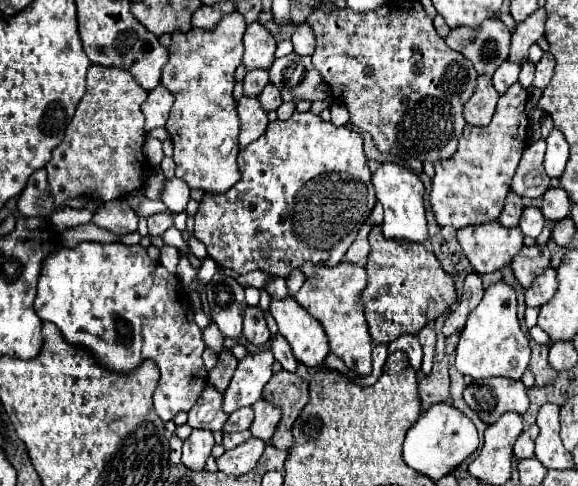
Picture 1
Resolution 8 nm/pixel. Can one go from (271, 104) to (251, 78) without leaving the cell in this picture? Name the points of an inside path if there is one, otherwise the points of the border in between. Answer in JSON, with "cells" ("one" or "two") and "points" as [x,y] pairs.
{"cells":"two","points":[[258,97],[262,93],[262,90],[269,83]]}

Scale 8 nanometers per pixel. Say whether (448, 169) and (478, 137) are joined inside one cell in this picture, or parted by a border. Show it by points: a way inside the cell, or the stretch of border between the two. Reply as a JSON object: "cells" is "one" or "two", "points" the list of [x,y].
{"cells":"one","points":[[465,155]]}

